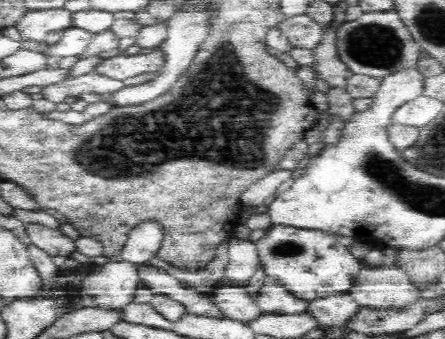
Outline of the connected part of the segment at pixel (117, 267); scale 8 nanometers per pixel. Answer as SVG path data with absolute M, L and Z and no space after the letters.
M127 261L107 263L101 269L84 278L79 287L83 308L99 308L102 310L121 310L135 299L135 291L143 286L139 275L139 265Z

